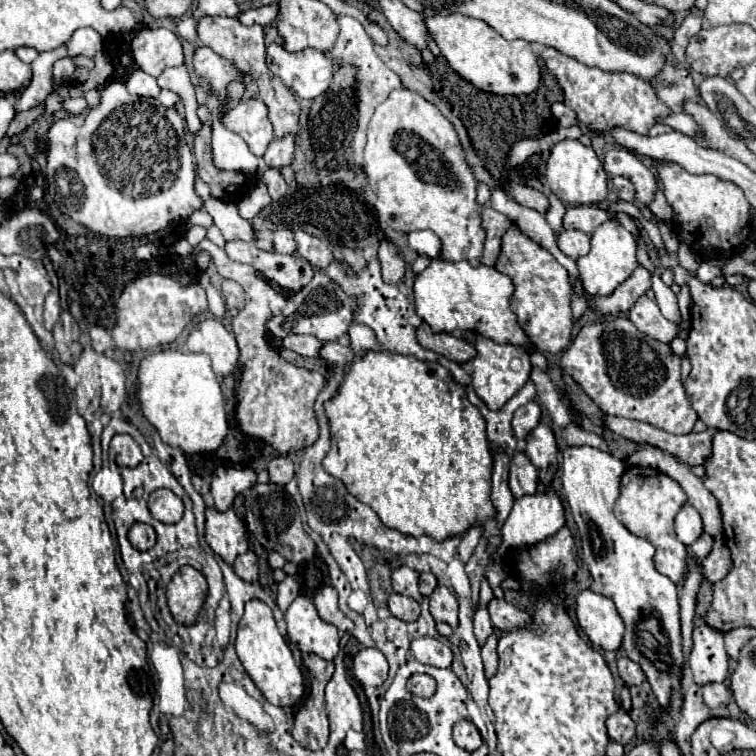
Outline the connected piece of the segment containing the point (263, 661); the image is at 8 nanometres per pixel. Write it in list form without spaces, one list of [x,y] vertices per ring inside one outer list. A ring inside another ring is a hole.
[[[253,599],[245,605],[245,613],[237,629],[235,647],[237,647],[237,657],[243,663],[245,671],[249,673],[251,681],[257,685],[257,689],[265,695],[265,699],[271,705],[293,707],[301,699],[301,695],[304,695],[304,679],[301,669],[293,659],[291,649],[287,647],[285,639],[277,631],[271,609],[263,601]]]

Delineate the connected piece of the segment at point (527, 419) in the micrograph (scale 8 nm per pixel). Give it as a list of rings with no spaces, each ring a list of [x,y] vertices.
[[[529,401],[525,405],[521,405],[515,415],[513,415],[513,431],[517,435],[519,441],[525,441],[525,437],[537,427],[541,417],[541,409],[535,401]]]

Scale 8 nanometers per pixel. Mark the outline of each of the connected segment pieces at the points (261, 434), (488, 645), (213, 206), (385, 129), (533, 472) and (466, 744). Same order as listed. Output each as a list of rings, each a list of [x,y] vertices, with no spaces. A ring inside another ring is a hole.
[[[203,239],[197,249],[209,251],[219,275],[237,281],[247,293],[245,309],[233,319],[233,333],[243,357],[243,371],[237,387],[239,427],[243,429],[243,433],[267,441],[279,453],[293,453],[297,449],[303,449],[305,445],[311,445],[319,435],[319,427],[313,415],[313,403],[317,393],[325,385],[325,377],[321,373],[289,365],[265,341],[265,321],[283,309],[285,295],[281,295],[265,279],[261,279],[261,275],[253,267],[231,261],[227,253],[213,245],[209,239]]]
[[[489,635],[483,649],[481,649],[481,655],[483,655],[483,665],[485,665],[485,673],[487,677],[491,677],[495,671],[497,671],[497,635]]]
[[[209,199],[203,203],[203,211],[207,211],[213,217],[213,223],[219,227],[225,241],[237,241],[237,239],[253,241],[255,239],[253,227],[249,225],[249,221],[245,221],[237,213],[237,205],[229,205],[227,201]]]
[[[395,89],[377,109],[369,121],[367,145],[365,145],[365,173],[369,177],[369,189],[375,193],[375,209],[383,223],[401,233],[413,229],[429,229],[437,233],[441,241],[443,261],[467,259],[471,265],[481,265],[485,229],[483,229],[483,205],[477,203],[479,181],[467,161],[459,135],[449,119],[419,93],[409,89]]]
[[[517,451],[509,467],[509,489],[515,499],[521,499],[523,495],[533,493],[535,487],[537,487],[537,469],[531,465],[531,461],[525,457],[523,451]]]
[[[467,719],[457,721],[457,725],[453,727],[453,739],[455,739],[455,743],[457,743],[461,749],[465,749],[465,751],[475,751],[475,749],[479,749],[481,743],[483,743],[477,727],[475,727],[471,721],[467,721]]]

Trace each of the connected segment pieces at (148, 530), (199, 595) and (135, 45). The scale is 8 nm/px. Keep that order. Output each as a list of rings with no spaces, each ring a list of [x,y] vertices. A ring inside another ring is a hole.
[[[135,523],[129,529],[129,541],[135,549],[147,551],[155,545],[155,529],[151,525],[145,525],[145,523]]]
[[[185,565],[167,585],[167,603],[177,623],[193,623],[203,607],[207,581],[201,571]]]
[[[141,29],[131,41],[133,59],[139,69],[159,77],[167,67],[183,65],[183,47],[169,29]]]

